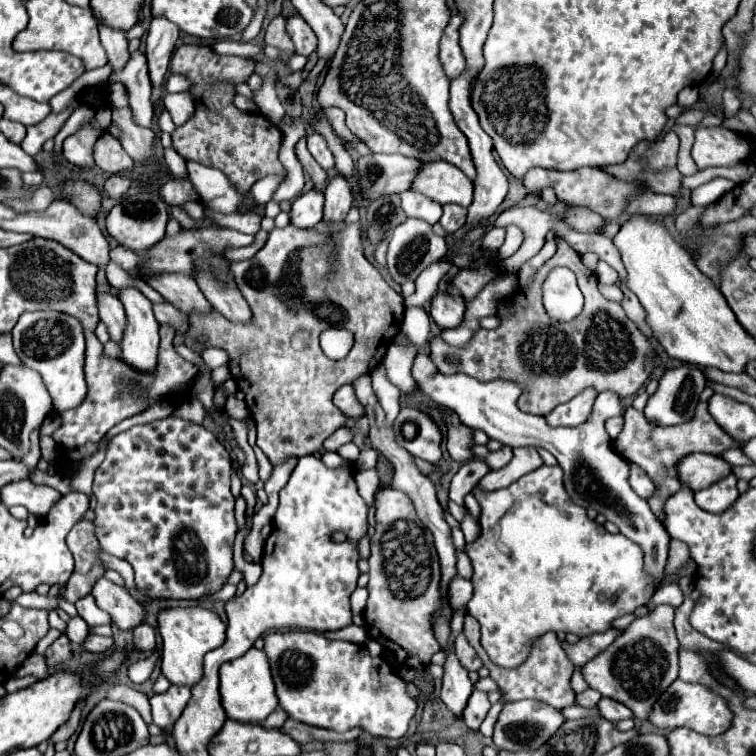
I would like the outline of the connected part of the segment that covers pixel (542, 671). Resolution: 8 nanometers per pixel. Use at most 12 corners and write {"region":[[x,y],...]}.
{"region":[[466,615],[464,635],[490,669],[504,701],[536,699],[572,707],[574,665],[554,631],[514,669],[480,647],[480,623]]}

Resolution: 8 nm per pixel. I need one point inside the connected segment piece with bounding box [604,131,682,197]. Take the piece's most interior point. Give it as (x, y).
(653, 162)

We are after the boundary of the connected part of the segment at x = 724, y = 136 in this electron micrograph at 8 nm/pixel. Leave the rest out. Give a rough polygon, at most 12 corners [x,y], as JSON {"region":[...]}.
{"region":[[698,127],[692,159],[732,167],[752,157],[752,137]]}

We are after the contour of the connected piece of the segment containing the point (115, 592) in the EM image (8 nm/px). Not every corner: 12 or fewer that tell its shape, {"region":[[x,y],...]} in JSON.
{"region":[[100,579],[92,595],[120,631],[146,621],[146,607]]}

